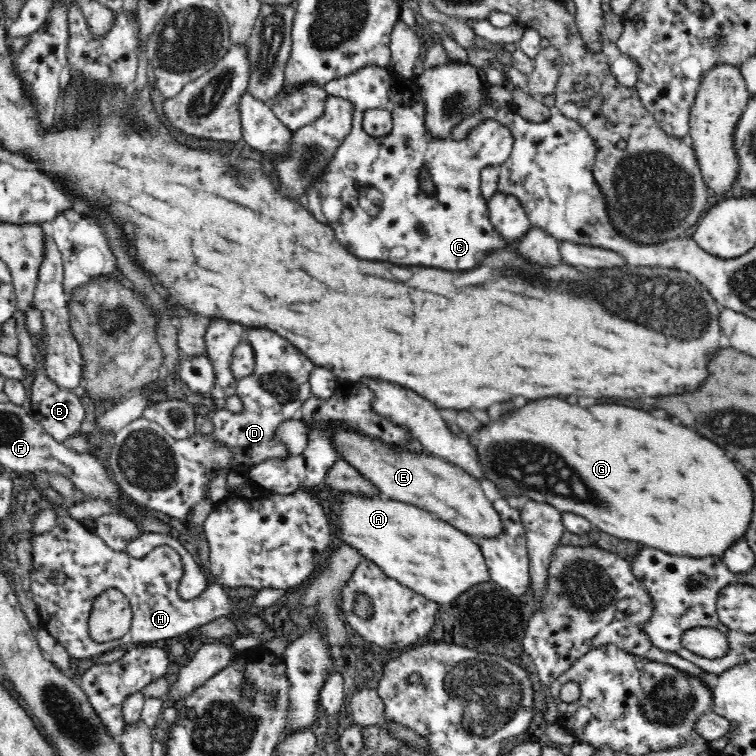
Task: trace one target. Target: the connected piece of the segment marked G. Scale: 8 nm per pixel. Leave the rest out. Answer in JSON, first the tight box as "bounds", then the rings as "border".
{"bounds":[477,398,754,558],"border":[[[546,398],[538,402],[528,402],[526,408],[520,408],[518,412],[496,420],[492,426],[486,426],[478,432],[480,445],[477,452],[480,454],[481,464],[485,478],[493,482],[499,490],[511,496],[528,496],[532,500],[548,503],[556,507],[562,513],[574,513],[588,519],[592,526],[598,527],[612,536],[630,540],[644,548],[656,548],[671,556],[686,556],[687,558],[724,558],[726,550],[730,550],[740,540],[746,540],[746,531],[752,522],[754,508],[754,491],[747,479],[746,471],[736,460],[726,458],[724,450],[710,442],[708,438],[698,436],[686,426],[672,424],[668,420],[654,418],[648,412],[628,408],[628,406],[616,406],[616,404],[596,404],[590,408],[572,406],[558,398]]]}

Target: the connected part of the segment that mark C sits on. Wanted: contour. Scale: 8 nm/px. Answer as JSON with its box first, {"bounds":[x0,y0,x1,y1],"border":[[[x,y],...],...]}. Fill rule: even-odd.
{"bounds":[306,68,514,270],"border":[[[364,68],[346,78],[332,80],[326,84],[325,92],[327,96],[342,98],[352,104],[352,127],[350,135],[335,152],[330,167],[309,188],[306,194],[307,209],[316,220],[332,228],[348,252],[364,260],[410,266],[422,264],[444,270],[470,270],[492,248],[508,245],[491,223],[487,200],[480,191],[481,170],[487,166],[498,168],[511,155],[514,139],[508,128],[489,119],[471,129],[460,140],[434,138],[426,129],[426,99],[422,97],[420,87],[413,79],[402,78],[393,70],[384,68]],[[372,108],[391,112],[393,130],[388,136],[376,139],[363,130],[363,114]],[[422,173],[426,173],[428,181],[432,183],[432,189],[428,192],[419,182]]]}

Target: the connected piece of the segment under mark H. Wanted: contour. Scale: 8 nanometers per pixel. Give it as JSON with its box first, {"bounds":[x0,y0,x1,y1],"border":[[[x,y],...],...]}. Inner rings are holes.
{"bounds":[28,489,269,660],"border":[[[45,489],[41,493],[49,498],[50,502],[58,504],[59,508],[55,510],[59,514],[57,525],[50,531],[35,535],[30,534],[28,540],[32,545],[32,570],[30,578],[31,591],[33,592],[33,601],[38,605],[40,613],[40,626],[50,633],[62,646],[68,651],[71,657],[78,660],[81,658],[97,658],[105,652],[115,648],[128,648],[136,645],[150,645],[159,640],[168,643],[175,641],[176,637],[191,632],[208,622],[215,621],[221,617],[230,617],[235,615],[234,619],[239,619],[248,630],[253,634],[262,634],[269,632],[269,625],[259,615],[242,613],[231,602],[224,588],[214,583],[208,585],[206,590],[196,596],[193,600],[181,600],[178,595],[178,586],[183,576],[183,565],[181,557],[170,547],[160,546],[144,559],[136,559],[129,556],[126,552],[111,550],[98,537],[96,532],[86,527],[81,521],[68,515],[70,505],[64,500],[60,493],[53,489]],[[107,588],[116,588],[123,592],[130,601],[133,613],[133,620],[129,631],[118,640],[111,640],[105,643],[97,643],[92,640],[88,634],[88,620],[92,611],[92,606],[97,600],[98,594]]]}

